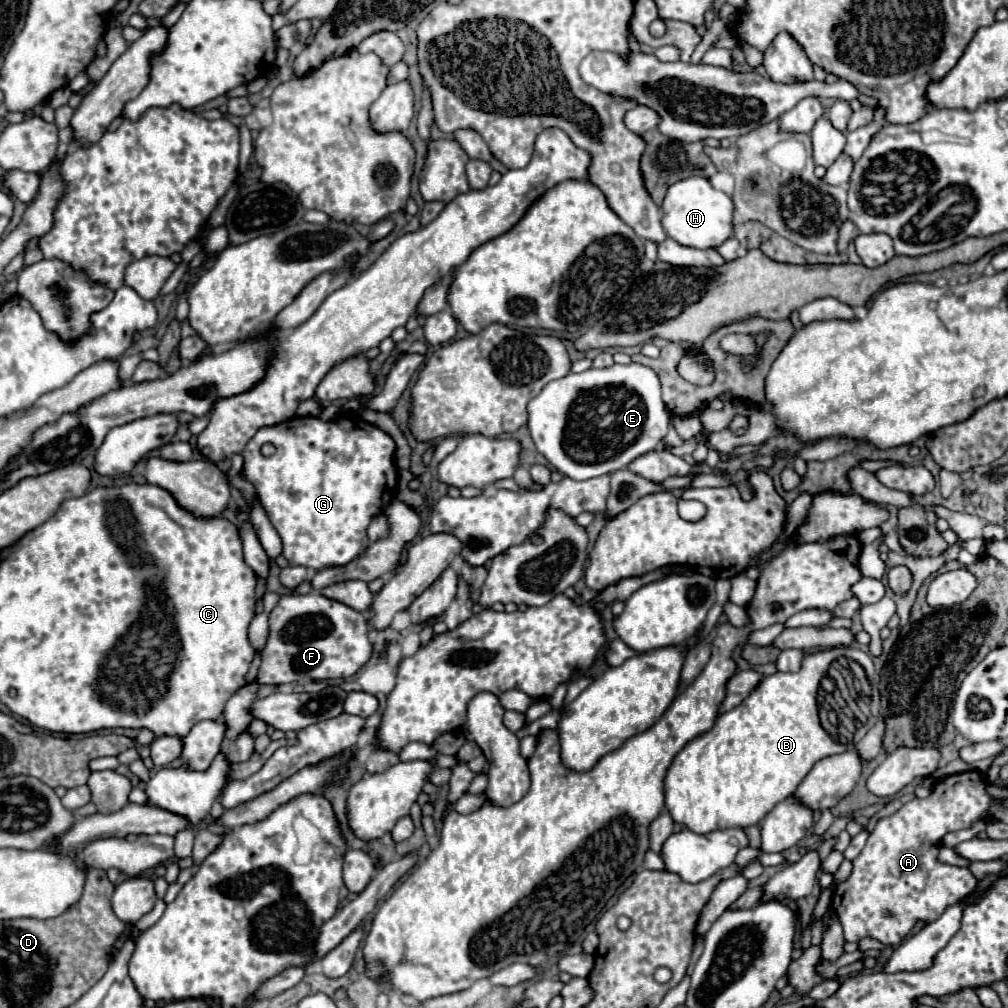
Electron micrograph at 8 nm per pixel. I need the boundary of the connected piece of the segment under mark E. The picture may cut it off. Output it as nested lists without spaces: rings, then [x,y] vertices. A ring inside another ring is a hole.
[[[612,364],[608,368],[588,368],[580,374],[568,374],[552,380],[528,404],[528,428],[536,448],[574,480],[590,480],[628,466],[634,458],[654,450],[668,432],[670,414],[660,396],[660,382],[652,368],[642,364]]]

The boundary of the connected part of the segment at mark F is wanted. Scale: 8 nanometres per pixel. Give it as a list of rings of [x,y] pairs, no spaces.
[[[302,594],[302,596],[282,596],[274,610],[270,612],[270,630],[266,646],[262,648],[262,664],[258,670],[258,684],[304,684],[310,680],[338,680],[354,676],[372,656],[372,644],[368,640],[368,624],[362,612],[330,600],[322,594]]]

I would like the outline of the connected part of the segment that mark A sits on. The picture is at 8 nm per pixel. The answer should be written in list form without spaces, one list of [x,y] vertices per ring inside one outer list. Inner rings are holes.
[[[962,772],[962,774],[948,776],[944,780],[938,780],[930,798],[906,802],[892,816],[878,820],[874,830],[868,834],[866,846],[852,860],[852,864],[854,864],[852,874],[848,876],[848,880],[844,880],[836,886],[834,896],[832,896],[832,908],[844,926],[844,938],[848,942],[858,942],[858,940],[870,936],[870,938],[880,940],[882,944],[898,946],[918,920],[932,922],[932,920],[940,918],[948,906],[960,902],[964,896],[968,896],[974,890],[974,886],[978,884],[978,880],[970,874],[968,868],[940,864],[936,860],[936,856],[938,856],[938,848],[942,844],[942,836],[946,832],[970,828],[976,820],[982,820],[988,816],[988,806],[990,806],[990,796],[986,792],[986,782],[984,782],[982,774],[980,772]]]

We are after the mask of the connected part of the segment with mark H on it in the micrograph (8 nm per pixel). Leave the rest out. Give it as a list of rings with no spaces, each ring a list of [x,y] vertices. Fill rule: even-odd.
[[[692,176],[674,182],[666,190],[666,198],[660,206],[662,228],[666,234],[682,246],[690,248],[716,248],[732,236],[732,198],[720,190],[714,190],[706,178]]]

